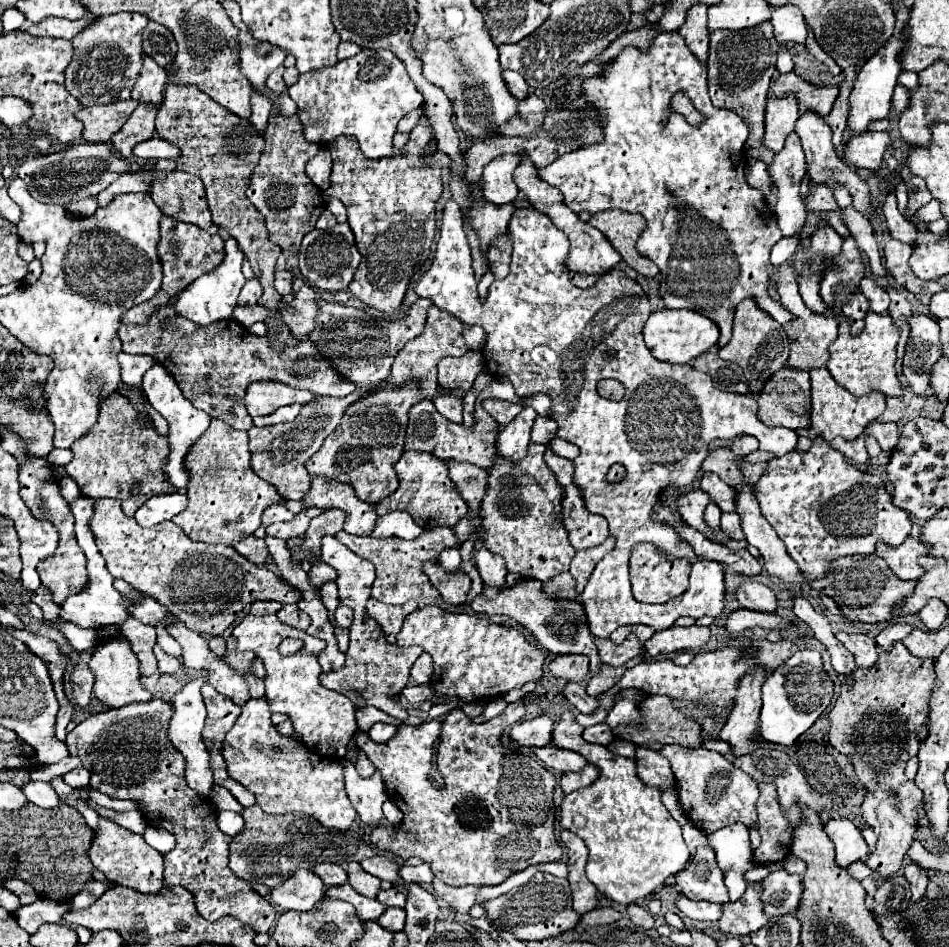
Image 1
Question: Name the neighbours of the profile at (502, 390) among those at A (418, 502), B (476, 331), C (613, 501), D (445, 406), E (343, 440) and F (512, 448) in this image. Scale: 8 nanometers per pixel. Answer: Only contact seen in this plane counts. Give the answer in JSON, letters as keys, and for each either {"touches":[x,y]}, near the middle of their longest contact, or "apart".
{"A":{"touches":[428,453]},"B":"apart","C":{"touches":[514,389]},"D":{"touches":[442,414]},"E":{"touches":[406,431]},"F":{"touches":[496,439]}}

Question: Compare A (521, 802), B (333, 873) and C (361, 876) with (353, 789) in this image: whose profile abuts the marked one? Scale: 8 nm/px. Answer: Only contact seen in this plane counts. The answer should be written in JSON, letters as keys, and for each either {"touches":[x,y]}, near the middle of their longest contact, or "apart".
{"A":{"touches":[383,782]},"B":"apart","C":"apart"}

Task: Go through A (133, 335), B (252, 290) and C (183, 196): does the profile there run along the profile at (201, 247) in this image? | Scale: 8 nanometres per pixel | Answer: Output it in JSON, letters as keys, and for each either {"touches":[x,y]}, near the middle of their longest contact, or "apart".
{"A":{"touches":[152,314]},"B":"apart","C":{"touches":[188,222]}}

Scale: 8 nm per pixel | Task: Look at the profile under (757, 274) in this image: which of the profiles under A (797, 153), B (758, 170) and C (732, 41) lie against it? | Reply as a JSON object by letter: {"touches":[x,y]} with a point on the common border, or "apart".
{"A":{"touches":[777,224]},"B":{"touches":[749,183]},"C":{"touches":[729,110]}}

